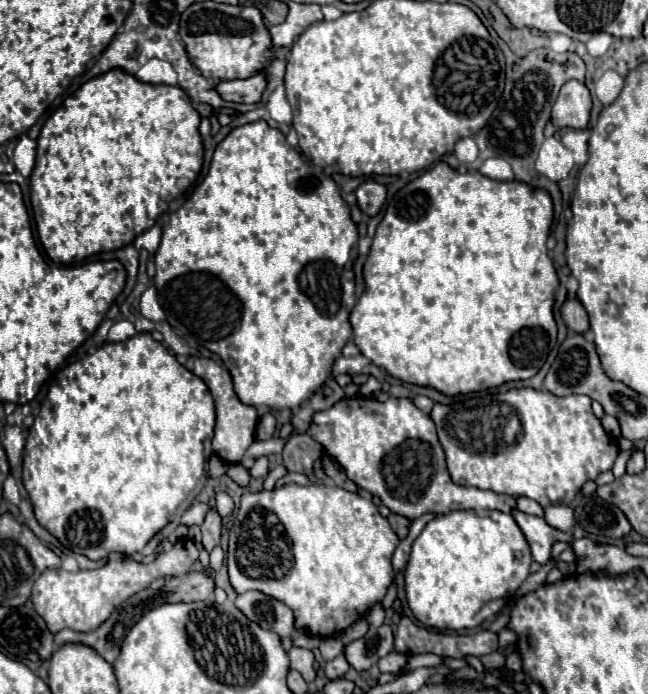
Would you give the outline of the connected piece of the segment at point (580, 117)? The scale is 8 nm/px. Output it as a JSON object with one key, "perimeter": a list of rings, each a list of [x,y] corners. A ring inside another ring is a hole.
{"perimeter":[[[570,80],[560,90],[556,104],[552,106],[552,124],[558,128],[574,128],[584,130],[590,120],[590,92],[582,82]]]}

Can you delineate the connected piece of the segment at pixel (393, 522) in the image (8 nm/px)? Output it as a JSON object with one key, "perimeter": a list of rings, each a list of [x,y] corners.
{"perimeter":[[[390,514],[390,526],[392,526],[392,530],[394,530],[396,534],[398,534],[398,538],[406,538],[410,522],[408,522],[406,518],[402,518],[402,516],[396,516],[396,514]]]}

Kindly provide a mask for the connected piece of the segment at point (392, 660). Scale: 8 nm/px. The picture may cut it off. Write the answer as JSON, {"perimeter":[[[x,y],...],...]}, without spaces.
{"perimeter":[[[390,652],[388,656],[384,656],[378,662],[378,668],[380,668],[380,672],[398,672],[406,666],[406,662],[408,662],[408,656],[404,656],[400,652]]]}

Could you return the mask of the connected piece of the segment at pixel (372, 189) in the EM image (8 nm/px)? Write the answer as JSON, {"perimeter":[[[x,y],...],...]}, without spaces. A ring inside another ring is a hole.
{"perimeter":[[[366,180],[356,190],[358,206],[366,216],[376,216],[386,202],[386,188],[374,180]]]}

